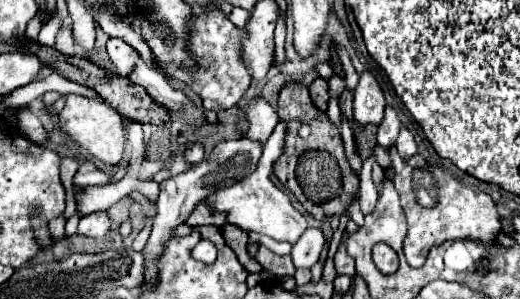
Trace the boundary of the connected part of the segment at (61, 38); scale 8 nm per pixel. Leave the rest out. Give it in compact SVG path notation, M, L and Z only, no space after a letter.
M62 25L58 31L58 51L64 55L82 55L82 49L75 45L72 31L66 25Z

